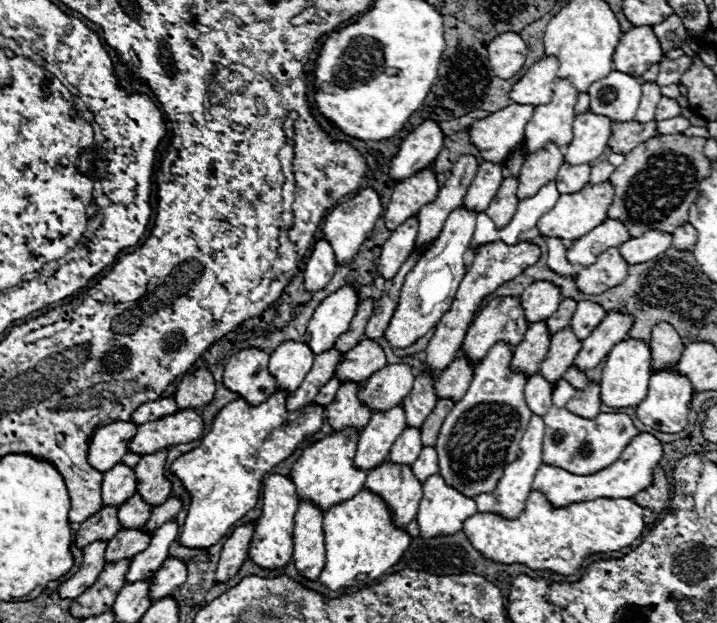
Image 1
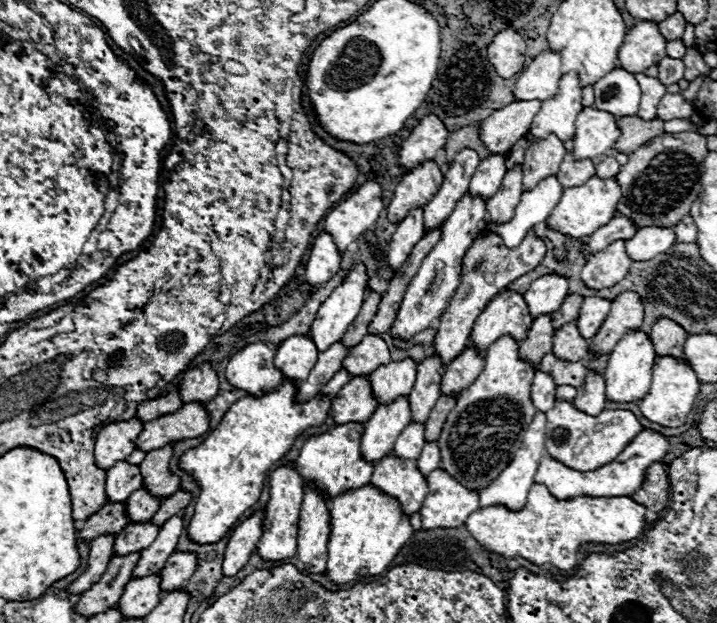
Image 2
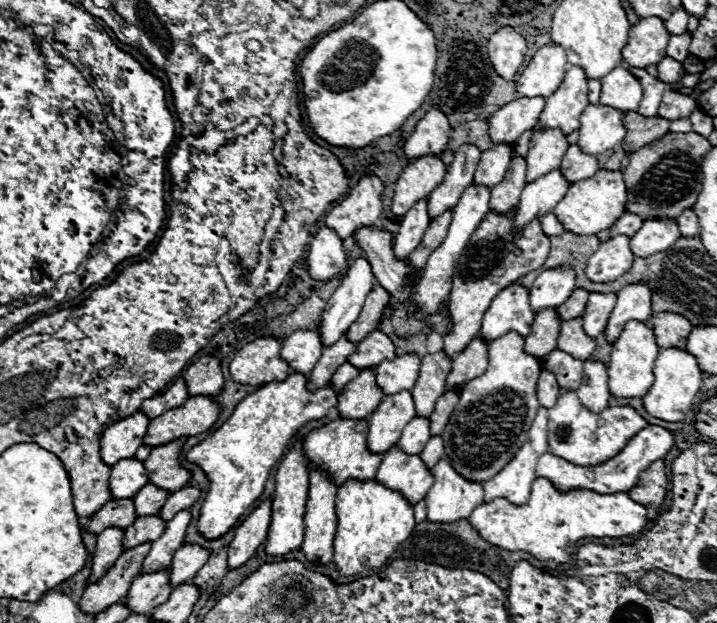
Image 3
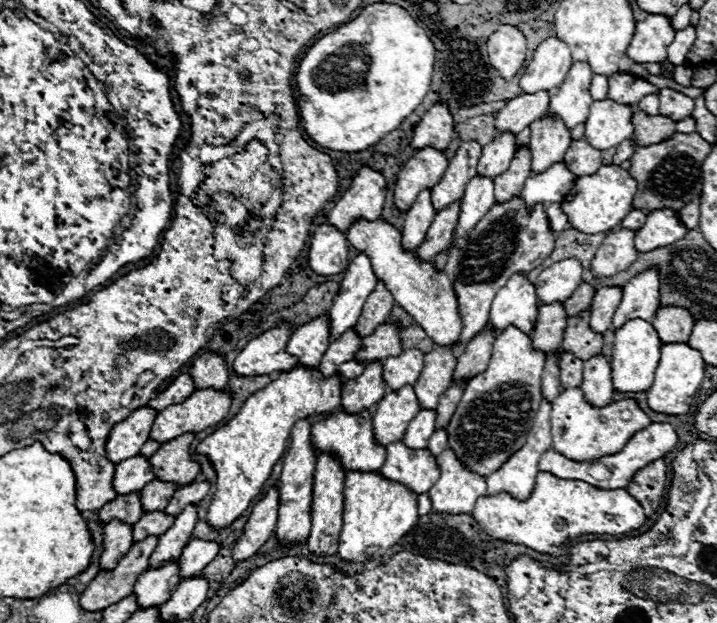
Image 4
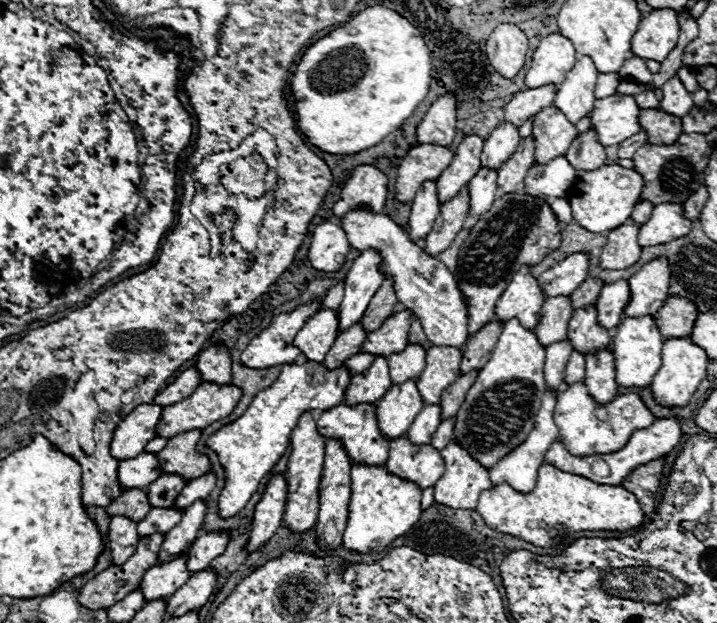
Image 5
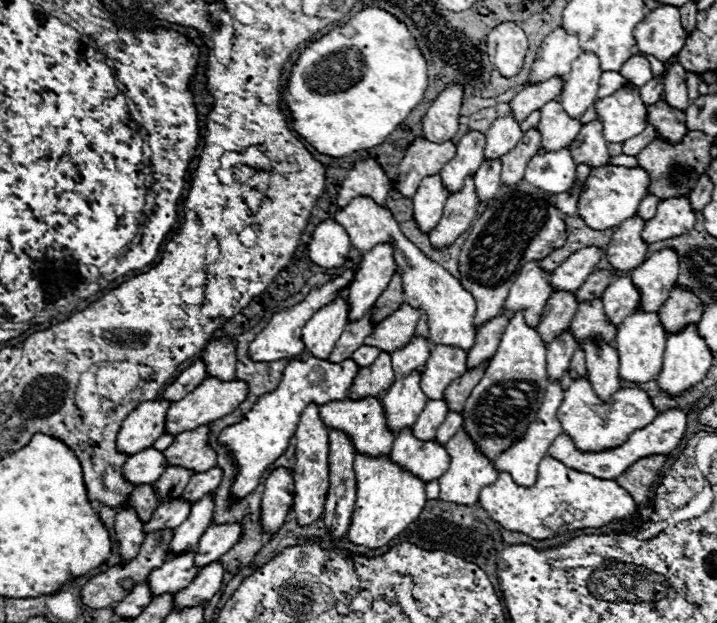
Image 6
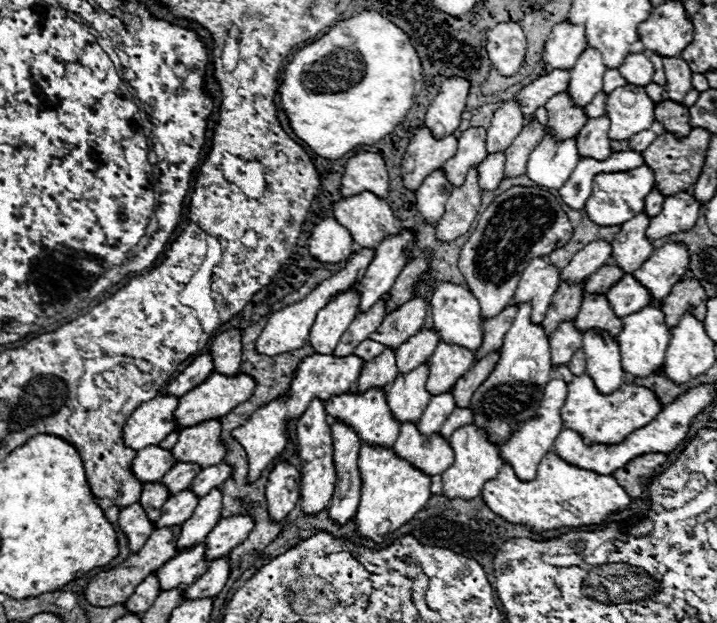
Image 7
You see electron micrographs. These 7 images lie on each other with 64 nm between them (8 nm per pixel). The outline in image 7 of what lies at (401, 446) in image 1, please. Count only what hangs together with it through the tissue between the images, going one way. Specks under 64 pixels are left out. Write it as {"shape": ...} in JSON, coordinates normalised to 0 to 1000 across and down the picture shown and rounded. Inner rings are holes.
{"shape":[[[616,629],[611,636],[603,636],[600,648],[594,652],[594,658],[589,661],[586,674],[580,677],[583,681],[583,690],[589,697],[603,697],[603,693],[611,693],[616,687],[616,681],[622,677],[622,671],[628,668],[628,661],[633,661],[636,655],[636,645],[633,645],[633,636],[630,629]]]}

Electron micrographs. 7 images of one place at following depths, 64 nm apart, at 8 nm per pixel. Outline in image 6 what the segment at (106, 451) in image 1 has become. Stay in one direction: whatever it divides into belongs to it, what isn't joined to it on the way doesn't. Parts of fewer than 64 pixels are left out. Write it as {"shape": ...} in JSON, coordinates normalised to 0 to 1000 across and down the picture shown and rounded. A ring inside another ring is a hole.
{"shape":[[[209,642],[192,648],[192,655],[170,677],[165,697],[165,722],[176,729],[190,729],[192,722],[209,719],[223,700],[232,697],[232,661],[240,645]]]}

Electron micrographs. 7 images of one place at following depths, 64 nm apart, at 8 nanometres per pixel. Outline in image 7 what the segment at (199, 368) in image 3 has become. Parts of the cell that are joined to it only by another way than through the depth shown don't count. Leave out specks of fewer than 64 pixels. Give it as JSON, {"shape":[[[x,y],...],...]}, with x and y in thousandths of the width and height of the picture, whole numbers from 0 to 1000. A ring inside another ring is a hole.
{"shape":[[[321,526],[312,536],[301,539],[293,568],[298,575],[298,597],[326,604],[338,584],[338,533],[332,526]]]}

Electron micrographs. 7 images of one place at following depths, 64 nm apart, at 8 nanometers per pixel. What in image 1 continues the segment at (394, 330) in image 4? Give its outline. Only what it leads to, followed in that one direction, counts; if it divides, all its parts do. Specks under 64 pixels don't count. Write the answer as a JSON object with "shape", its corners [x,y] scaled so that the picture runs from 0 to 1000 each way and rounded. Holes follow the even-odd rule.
{"shape":[[[508,543],[502,552],[497,552],[491,562],[485,562],[471,584],[471,604],[477,613],[508,613],[513,604],[519,604],[524,594],[536,591],[541,584],[538,568],[533,555],[524,546]]]}

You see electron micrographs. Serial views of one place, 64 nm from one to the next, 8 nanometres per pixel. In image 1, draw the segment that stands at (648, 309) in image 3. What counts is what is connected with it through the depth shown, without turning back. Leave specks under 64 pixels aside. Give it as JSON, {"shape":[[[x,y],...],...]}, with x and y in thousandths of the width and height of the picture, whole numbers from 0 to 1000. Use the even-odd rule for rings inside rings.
{"shape":[[[862,498],[848,501],[848,507],[840,514],[840,520],[834,520],[834,526],[828,526],[826,539],[812,546],[812,562],[809,562],[806,575],[801,578],[801,587],[806,587],[815,597],[834,587],[840,581],[840,575],[854,562],[854,555],[873,543],[881,520],[884,520],[884,507],[862,501]]]}

